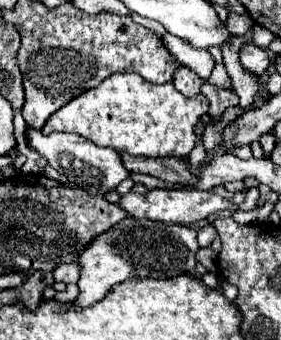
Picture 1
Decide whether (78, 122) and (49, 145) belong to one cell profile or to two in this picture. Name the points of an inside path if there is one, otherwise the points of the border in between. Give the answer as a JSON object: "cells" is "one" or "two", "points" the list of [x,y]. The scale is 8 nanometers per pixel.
{"cells":"two","points":[[41,130],[42,134],[45,135],[53,133],[79,134],[95,142],[98,146],[118,151]]}

